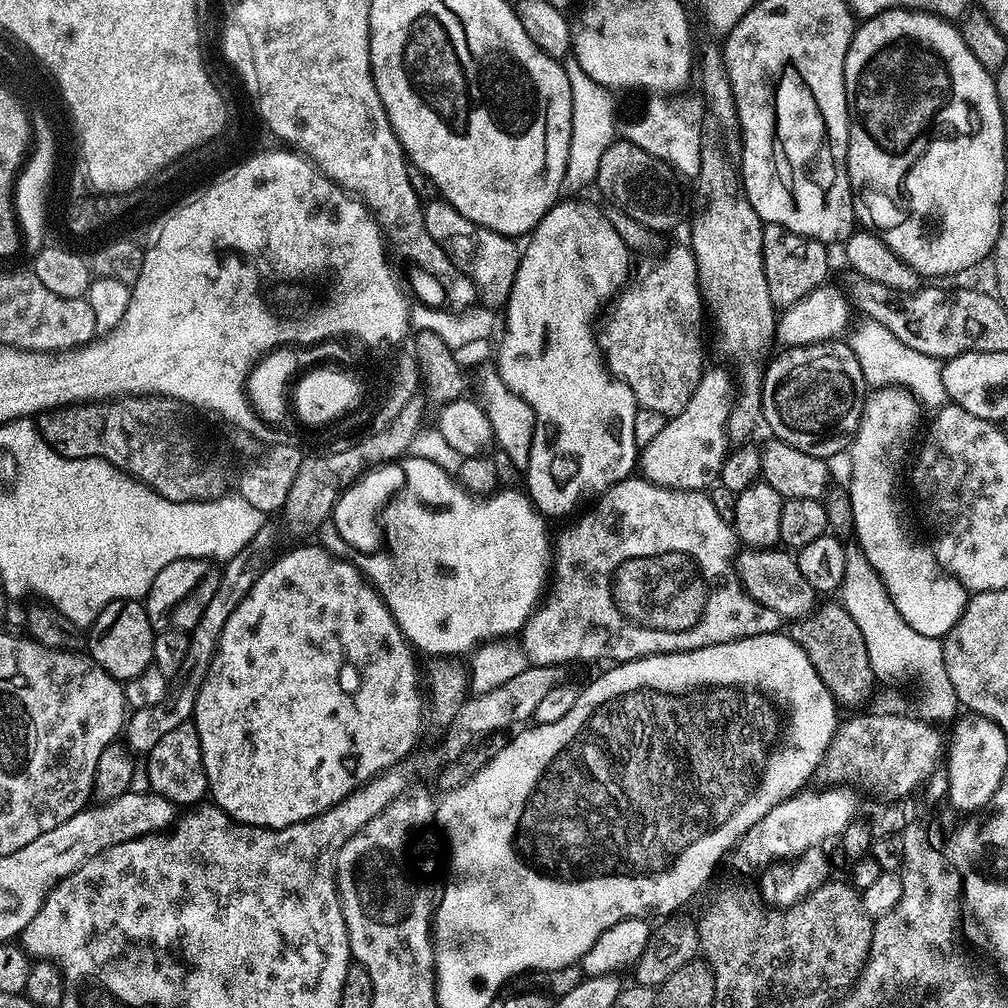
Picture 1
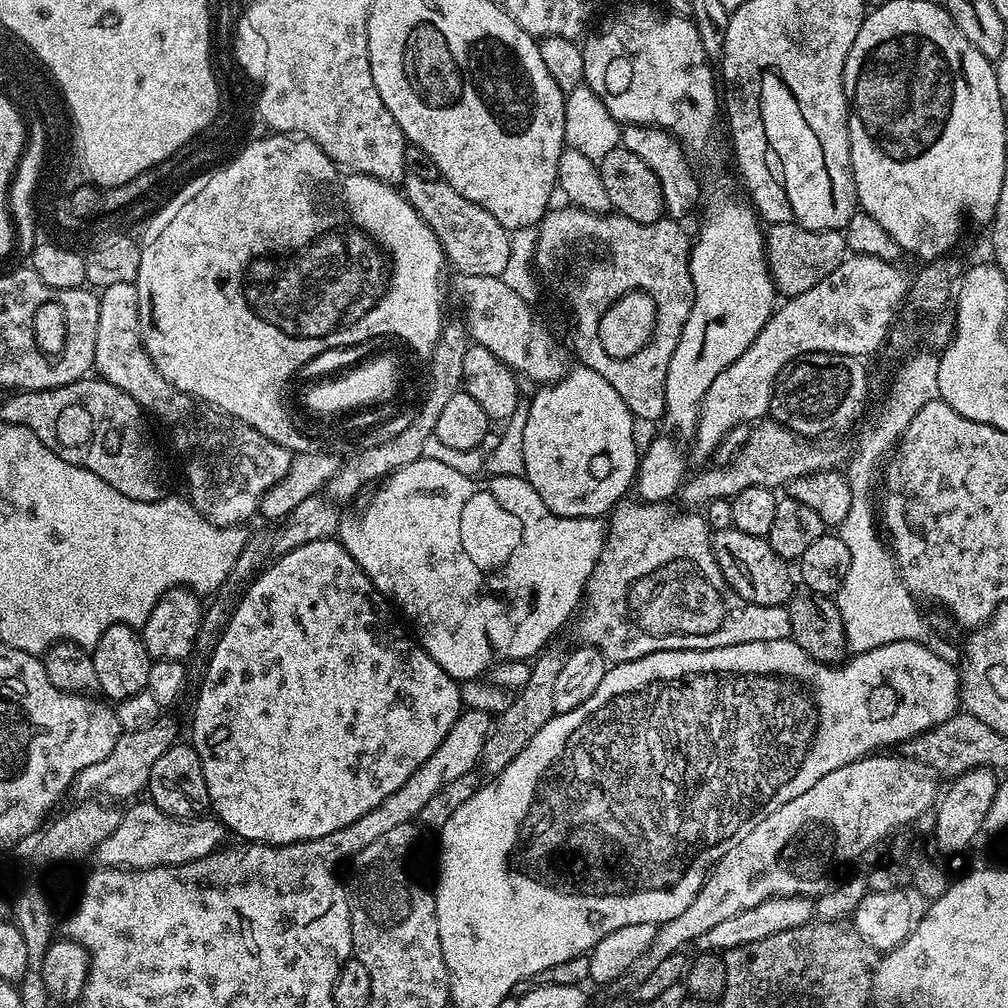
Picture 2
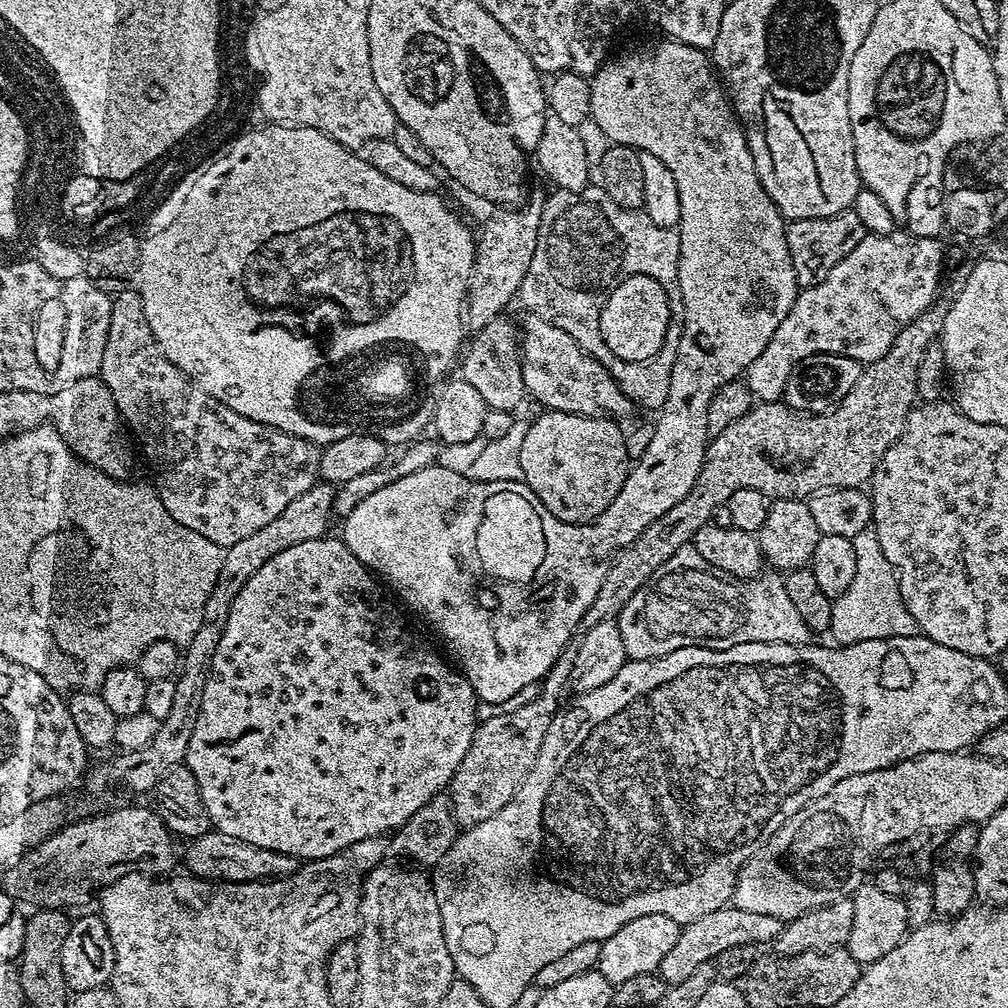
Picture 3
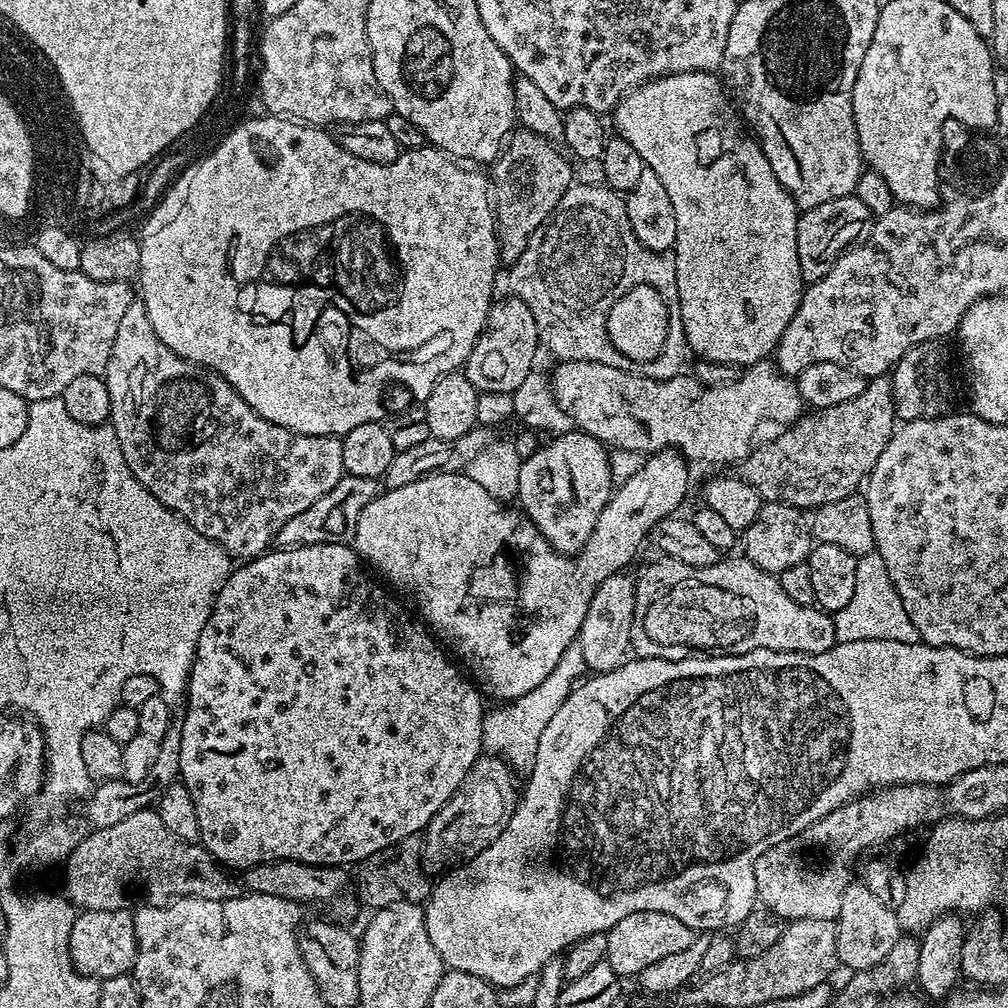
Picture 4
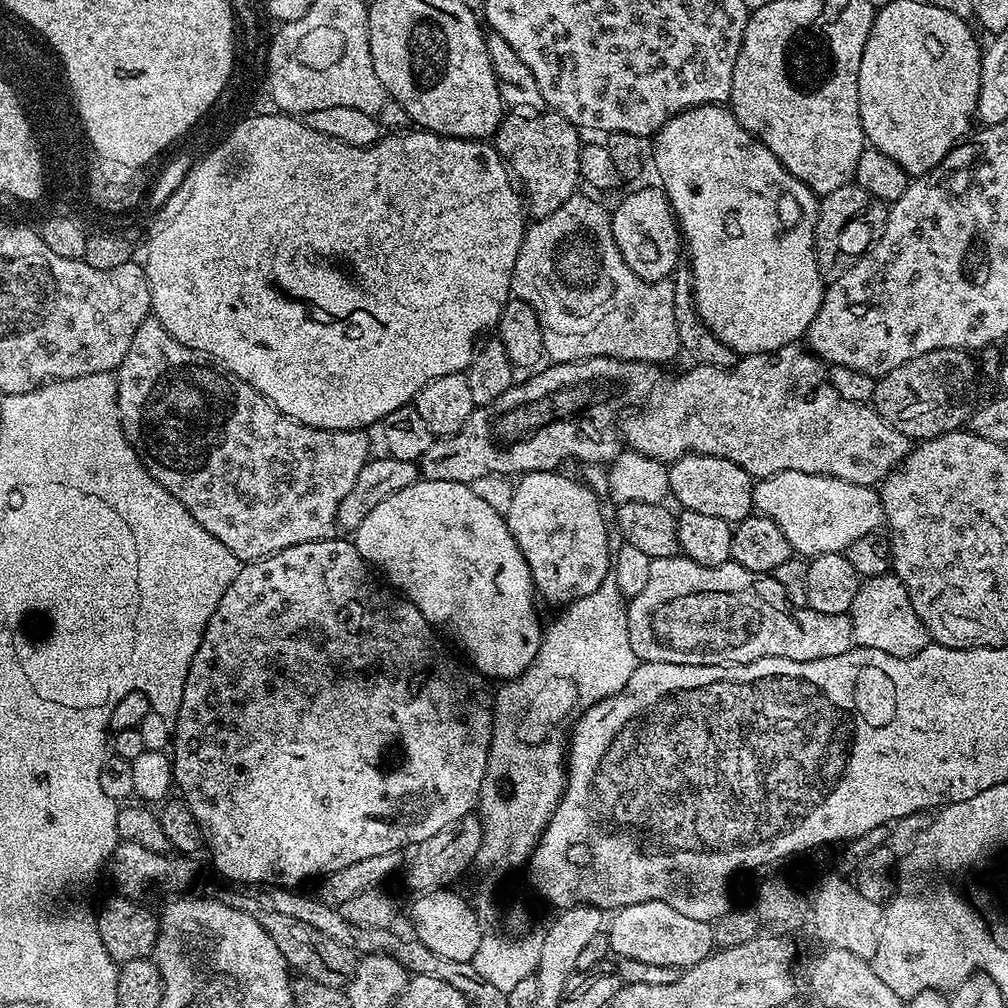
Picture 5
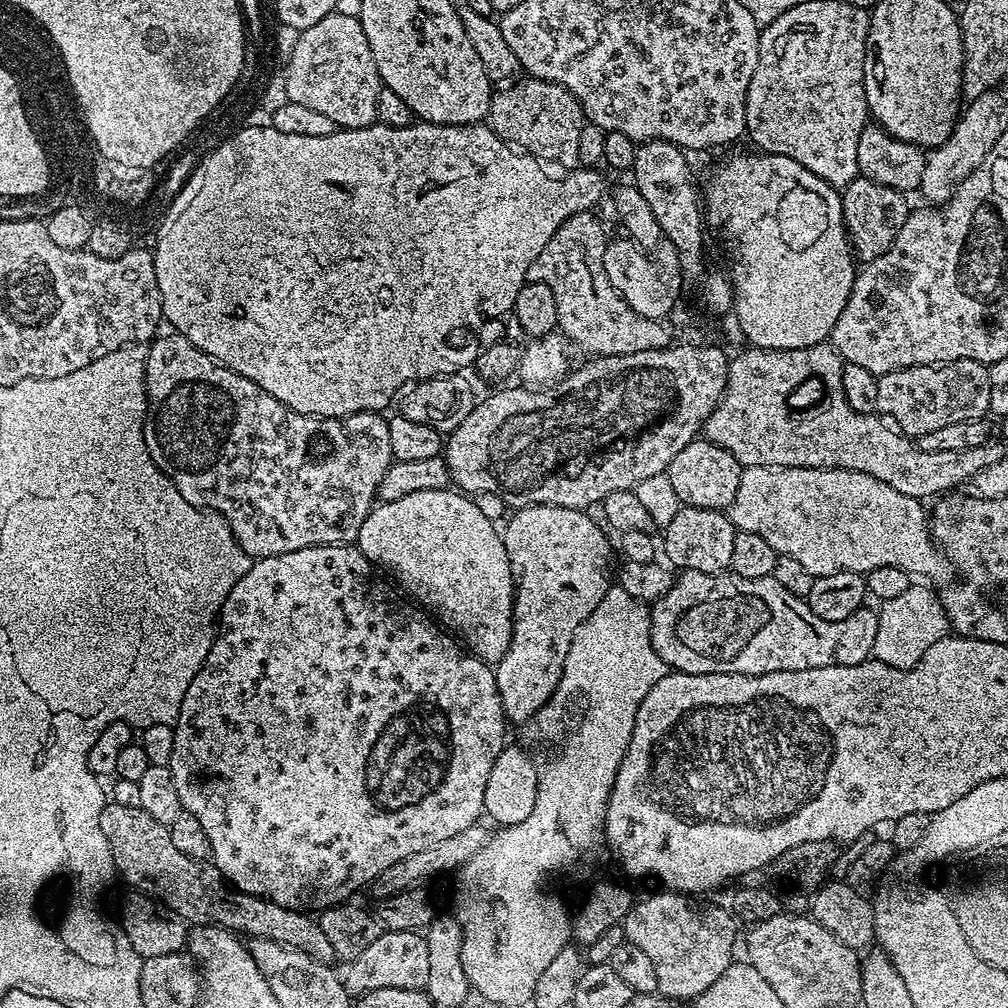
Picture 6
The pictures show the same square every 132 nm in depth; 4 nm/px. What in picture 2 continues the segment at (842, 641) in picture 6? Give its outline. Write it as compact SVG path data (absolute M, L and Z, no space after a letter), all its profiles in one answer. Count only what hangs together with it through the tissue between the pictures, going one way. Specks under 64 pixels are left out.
M625 498L612 509L610 513L610 523L606 528L604 538L604 549L600 555L600 560L594 566L594 574L588 579L588 584L584 587L584 599L582 601L582 611L575 621L576 632L580 635L579 643L589 648L598 648L600 653L610 662L623 662L625 660L637 660L643 656L649 656L655 652L669 652L670 650L682 650L683 648L721 648L722 646L738 646L746 642L774 642L775 640L787 640L792 634L792 623L787 607L784 606L758 606L742 594L738 594L726 582L722 570L712 553L712 532L709 529L708 521L703 515L695 516L695 511L675 512L673 505L668 502L650 504L641 502L636 498Z

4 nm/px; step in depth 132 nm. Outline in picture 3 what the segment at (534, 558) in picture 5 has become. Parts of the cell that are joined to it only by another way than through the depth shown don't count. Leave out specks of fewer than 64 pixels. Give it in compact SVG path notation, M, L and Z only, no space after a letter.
M549 410L541 411L541 416L536 421L531 421L526 430L526 438L522 438L522 474L524 475L524 483L530 486L530 490L534 490L534 494L538 494L538 498L542 502L542 506L546 506L546 510L550 510L550 514L554 514L554 518L558 518L567 524L583 524L594 519L598 514L602 514L602 510L606 510L606 506L610 506L610 502L614 502L614 498L618 494L618 490L622 490L622 486L626 482L630 471L630 458L626 454L626 446L624 445L624 432L619 428L615 419L609 418L607 415L576 415L574 413L553 412Z

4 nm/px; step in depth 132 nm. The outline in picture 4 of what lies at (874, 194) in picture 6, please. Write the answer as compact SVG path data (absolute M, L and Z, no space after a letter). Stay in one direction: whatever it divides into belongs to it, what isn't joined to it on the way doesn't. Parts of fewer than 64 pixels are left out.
M853 194L834 198L834 202L822 202L822 206L805 208L798 218L798 266L802 270L805 285L818 282L830 274L830 266L849 248L859 245L872 231L874 217L865 204Z

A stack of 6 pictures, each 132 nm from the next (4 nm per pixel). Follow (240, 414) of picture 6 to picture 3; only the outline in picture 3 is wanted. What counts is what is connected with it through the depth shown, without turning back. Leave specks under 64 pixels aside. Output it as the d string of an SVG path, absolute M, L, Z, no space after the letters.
M125 290L112 296L110 328L106 334L106 350L102 350L102 366L98 376L110 390L120 418L134 437L139 451L141 448L148 455L152 472L156 475L154 487L162 506L170 510L170 518L182 522L186 530L194 530L194 534L210 538L210 542L222 549L227 550L234 546L234 542L274 522L274 518L278 518L278 514L282 514L294 498L306 494L306 490L318 482L320 452L317 445L239 416L230 410L230 406L206 394L206 390L178 370L178 366L165 361L164 352L150 330L150 322L146 322L144 299L139 291Z

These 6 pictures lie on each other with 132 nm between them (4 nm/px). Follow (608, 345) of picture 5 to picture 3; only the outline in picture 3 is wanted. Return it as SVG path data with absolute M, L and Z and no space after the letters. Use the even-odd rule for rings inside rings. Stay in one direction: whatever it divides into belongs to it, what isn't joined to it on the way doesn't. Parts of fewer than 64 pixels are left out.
M589 186L580 192L556 190L553 193L549 200L543 201L538 242L534 246L534 258L530 258L530 270L526 270L526 278L522 278L518 304L520 300L525 313L558 326L558 330L566 330L585 352L602 362L622 394L637 409L659 410L666 402L666 394L670 394L670 370L674 370L674 358L684 329L684 307L678 286L679 231L654 226L643 210L623 208L618 202L610 202L599 186ZM576 272L588 276L588 284L592 287L582 289L580 296L576 293ZM630 275L649 275L656 279L669 296L671 316L661 349L653 357L636 363L612 356L599 332L600 310L605 297L621 277Z

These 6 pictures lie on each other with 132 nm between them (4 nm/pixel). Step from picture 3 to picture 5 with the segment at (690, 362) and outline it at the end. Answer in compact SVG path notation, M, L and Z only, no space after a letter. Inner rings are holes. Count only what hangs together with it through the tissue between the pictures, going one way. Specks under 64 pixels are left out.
M703 104L671 116L656 133L654 143L656 149L653 152L651 149L650 164L651 167L652 164L656 167L656 172L660 175L659 183L670 202L678 221L680 235L686 245L686 264L692 269L692 297L702 322L706 322L706 326L710 326L712 333L741 357L776 352L788 344L803 341L808 335L810 322L814 322L814 314L818 314L818 306L822 306L826 287L820 278L820 271L814 259L815 221L820 213L820 200L817 193L810 191L801 180L794 178L794 174L787 172L772 151L742 127L731 110L718 104ZM423 478L417 480L416 483L406 486L406 490L398 490L398 494L390 494L390 498L386 498L386 502L374 506L374 510L370 510L370 514L366 514L362 526L356 528L354 543L361 558L367 560L373 569L381 568L388 575L387 583L411 604L418 606L422 618L426 618L426 622L432 625L433 629L445 628L456 639L457 646L472 659L471 667L481 676L489 681L507 682L523 675L532 664L536 663L536 656L539 654L542 641L542 623L540 624L540 616L536 613L538 593L536 585L532 582L530 566L526 562L522 550L518 550L518 542L514 542L514 534L510 534L507 519L494 510L489 503L484 502L469 485Z

